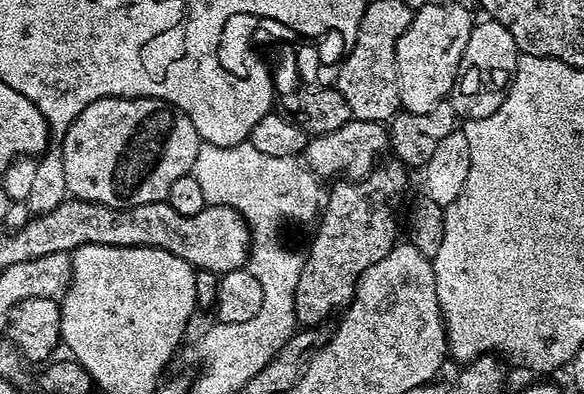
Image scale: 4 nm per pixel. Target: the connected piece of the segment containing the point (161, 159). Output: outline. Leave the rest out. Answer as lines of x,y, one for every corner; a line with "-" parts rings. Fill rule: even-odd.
102,97
78,113
59,144
69,196
114,209
134,209
134,205
165,202
174,181
191,172
201,142
194,121
173,103
150,97

